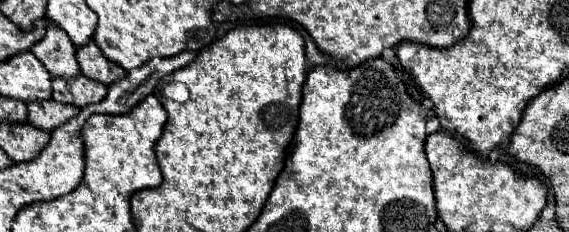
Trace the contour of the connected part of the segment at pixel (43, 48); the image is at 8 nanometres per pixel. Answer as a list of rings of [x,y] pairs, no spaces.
[[[45,20],[47,32],[31,48],[31,52],[41,60],[41,64],[53,74],[53,76],[77,76],[79,64],[75,60],[75,48],[69,44],[69,36],[61,32],[61,28],[53,28],[49,20]]]

